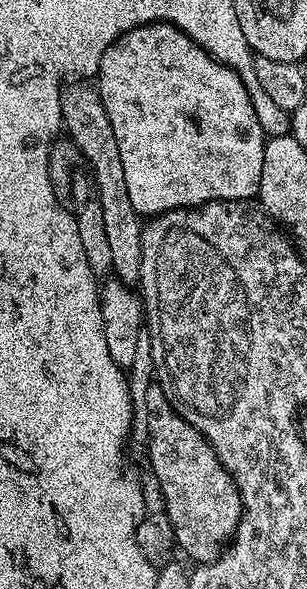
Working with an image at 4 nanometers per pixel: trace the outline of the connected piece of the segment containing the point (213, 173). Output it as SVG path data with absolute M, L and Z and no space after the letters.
M153 21L147 25L137 25L132 31L117 37L100 59L96 88L104 103L104 111L108 111L108 123L112 123L112 132L116 134L116 143L120 147L120 164L124 167L124 183L128 183L128 199L132 199L132 207L139 218L158 217L173 209L192 209L207 205L209 201L248 201L257 198L260 170L264 167L264 147L268 138L262 132L250 93L233 67L225 65L206 49L201 49L188 34L171 22Z

